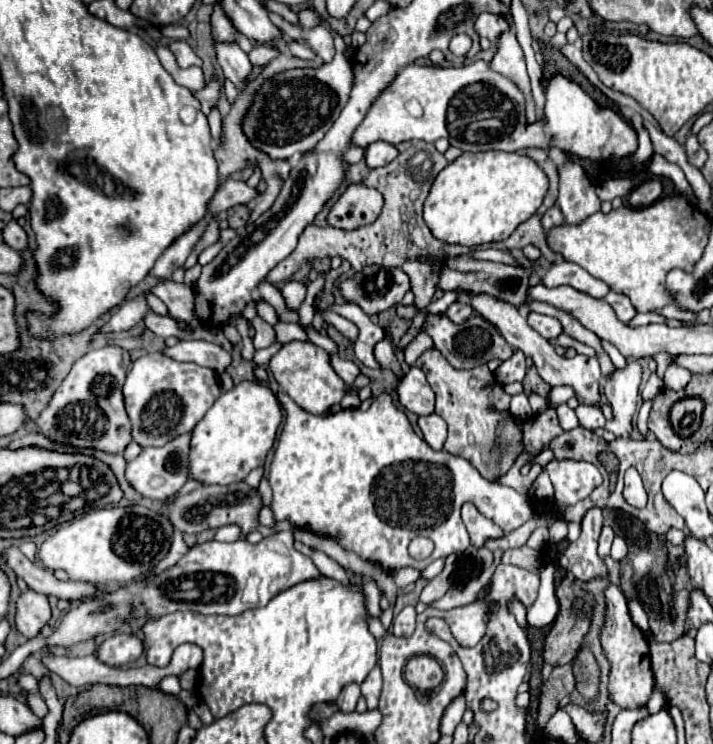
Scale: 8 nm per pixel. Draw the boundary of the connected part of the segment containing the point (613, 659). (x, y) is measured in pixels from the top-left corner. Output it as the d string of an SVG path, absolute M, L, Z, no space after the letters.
M608 587L606 589L606 623L602 629L602 647L606 651L606 657L610 661L610 695L620 707L640 707L646 705L652 687L654 687L654 675L650 669L650 651L648 651L648 641L644 633L634 627L628 607L626 607L626 597L620 591L620 587Z

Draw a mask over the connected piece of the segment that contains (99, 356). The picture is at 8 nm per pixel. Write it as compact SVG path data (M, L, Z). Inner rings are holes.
M104 345L88 351L70 369L54 399L42 411L38 425L44 435L54 441L74 447L94 447L108 453L122 453L132 439L132 423L124 407L124 371L130 365L130 355L118 345Z

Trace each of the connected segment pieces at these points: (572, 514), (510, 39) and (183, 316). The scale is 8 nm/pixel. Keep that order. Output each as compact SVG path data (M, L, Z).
M590 495L590 497L586 499L586 503L580 505L580 507L566 507L566 509L564 509L564 517L566 517L568 521L578 521L590 507L592 507L592 495Z
M502 31L500 33L500 37L496 41L496 53L490 61L490 69L508 77L510 81L514 81L524 91L524 95L526 95L526 117L528 117L530 123L536 121L524 53L522 53L522 49L516 41L516 35L512 31Z
M160 281L154 289L154 295L158 295L164 305L168 307L168 315L184 321L188 327L194 327L196 323L202 323L196 315L194 315L194 291L186 285L178 285L174 281Z

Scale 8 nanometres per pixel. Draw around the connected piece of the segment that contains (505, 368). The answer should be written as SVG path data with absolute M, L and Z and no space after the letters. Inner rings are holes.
M514 351L514 355L506 361L502 361L502 365L494 371L494 381L498 385L506 385L506 383L512 383L512 381L522 381L524 371L526 371L524 353Z

